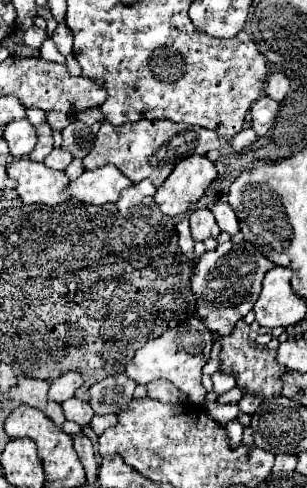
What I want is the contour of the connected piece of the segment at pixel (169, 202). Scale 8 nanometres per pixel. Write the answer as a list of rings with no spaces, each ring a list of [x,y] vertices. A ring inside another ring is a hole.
[[[190,155],[182,159],[158,187],[154,201],[164,215],[180,215],[194,207],[216,175],[218,171],[208,157]]]

